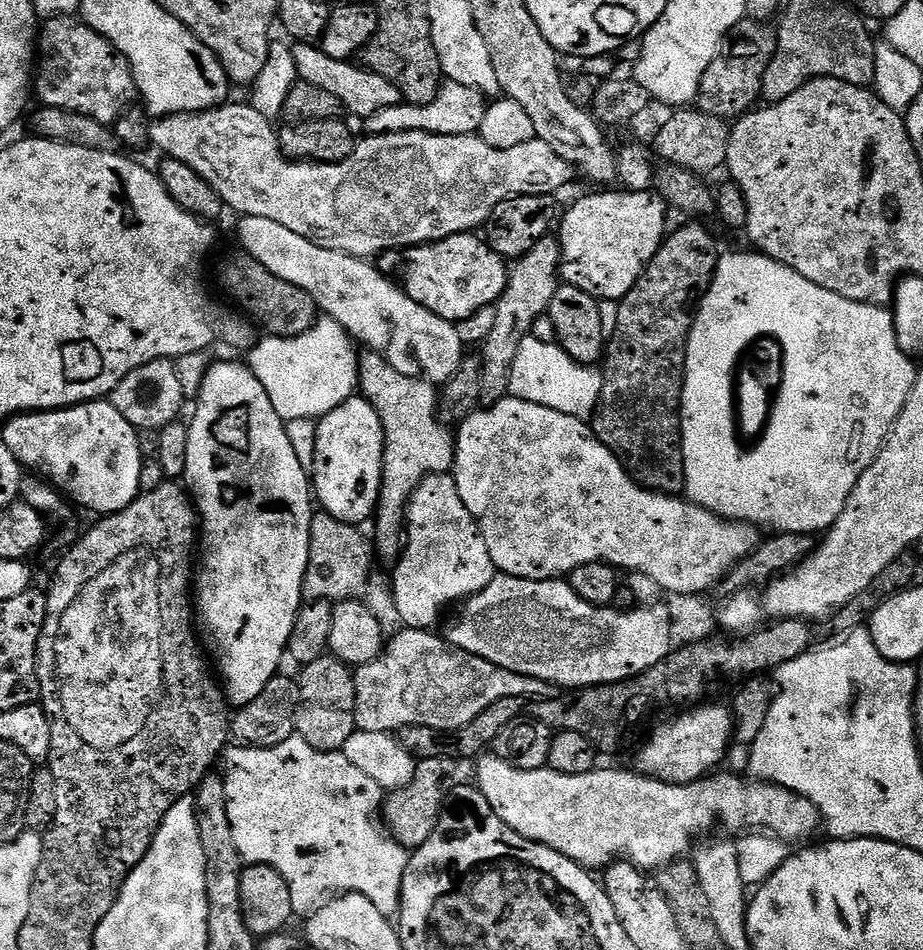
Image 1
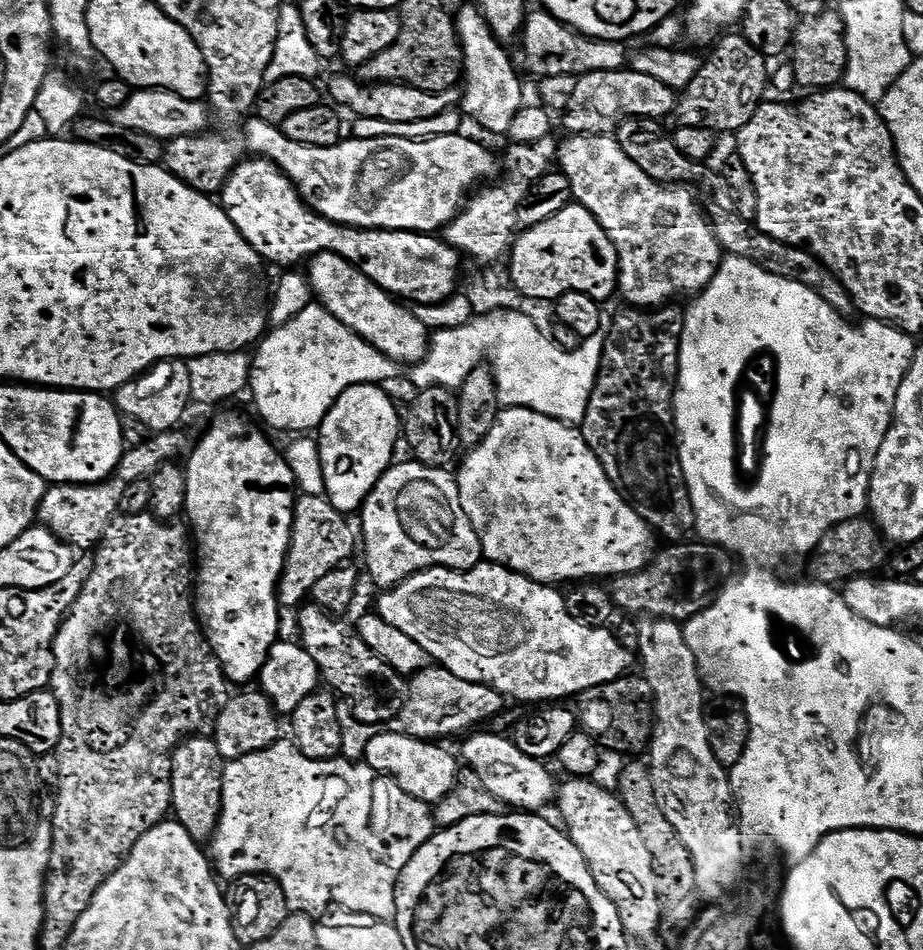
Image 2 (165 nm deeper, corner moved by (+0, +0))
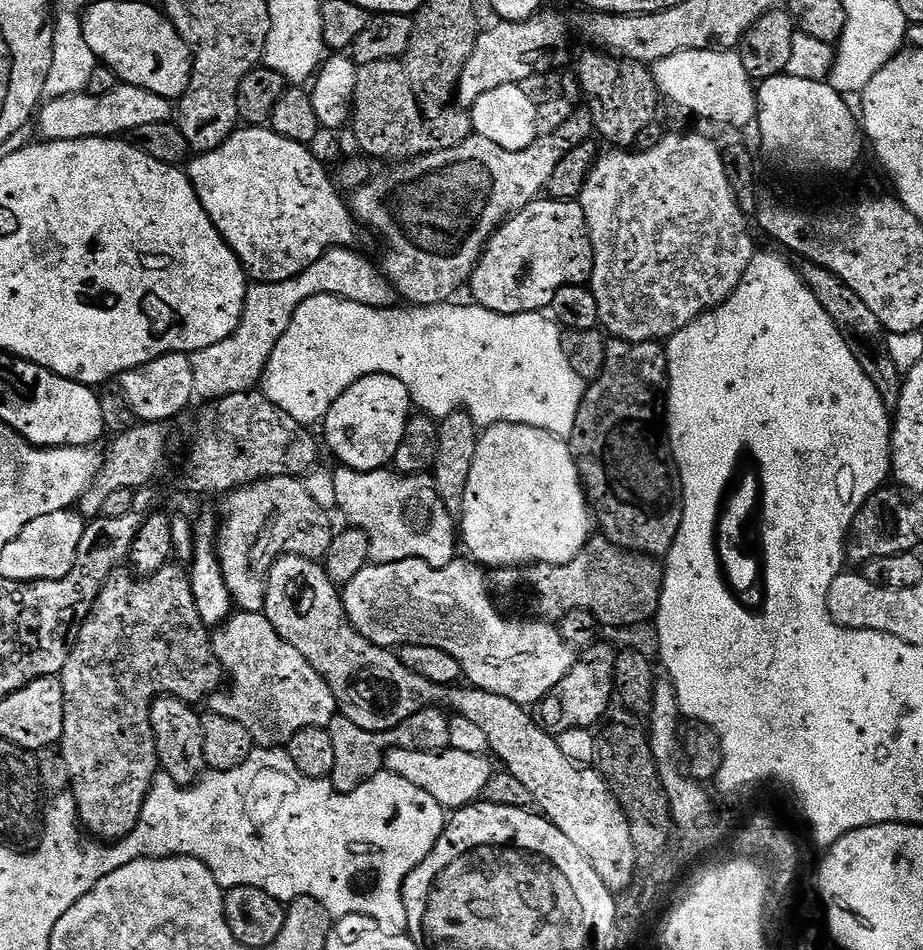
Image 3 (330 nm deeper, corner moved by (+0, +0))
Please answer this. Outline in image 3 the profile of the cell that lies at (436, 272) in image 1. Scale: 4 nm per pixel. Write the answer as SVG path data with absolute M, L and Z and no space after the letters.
M240 126L237 127L230 138L226 138L226 142L222 142L222 146L218 146L212 152L202 152L193 155L187 161L186 175L192 182L192 189L198 194L198 202L202 202L202 206L206 210L210 222L214 222L218 234L222 234L222 238L228 243L230 250L234 250L234 254L242 262L244 271L248 273L253 281L262 284L286 282L290 278L302 274L302 270L306 270L314 262L318 262L318 258L322 258L322 254L326 254L331 248L351 248L357 243L355 240L358 221L352 215L345 197L344 200L340 197L341 189L338 187L337 181L335 179L332 181L328 177L328 172L324 169L323 162L312 151L313 149L307 144L299 144L290 138L282 138L282 134L273 132L271 127Z

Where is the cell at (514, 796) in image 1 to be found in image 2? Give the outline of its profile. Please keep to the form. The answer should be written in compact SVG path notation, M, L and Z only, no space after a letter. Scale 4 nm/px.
M485 730L481 736L471 736L464 744L464 760L469 764L471 775L482 778L482 786L486 786L490 794L502 798L512 810L540 810L543 804L553 803L558 784L552 781L541 761L522 754L507 735Z

